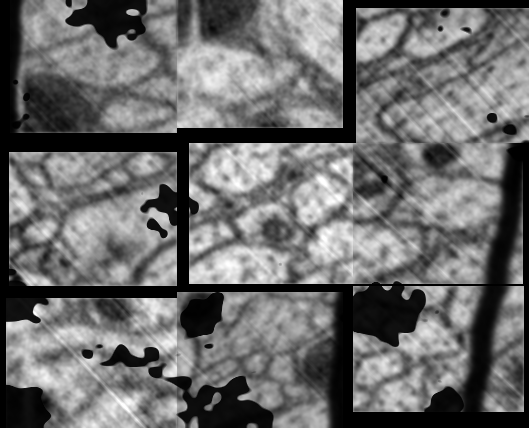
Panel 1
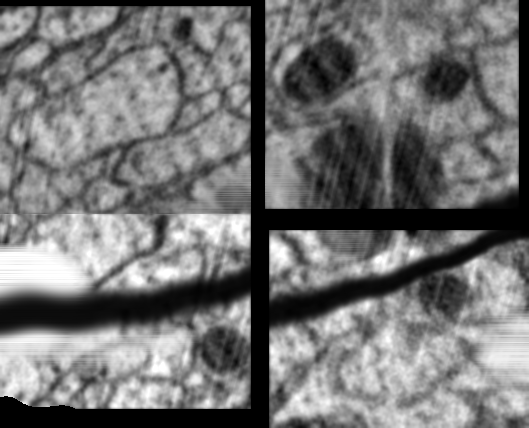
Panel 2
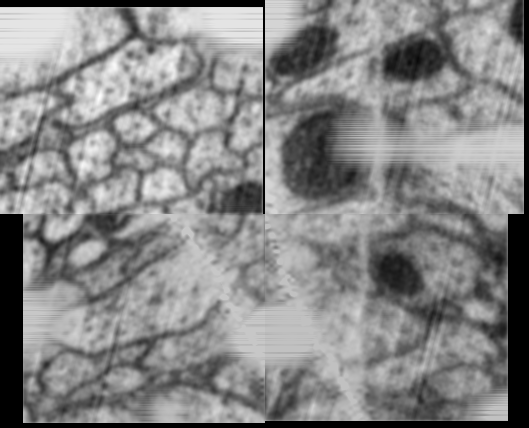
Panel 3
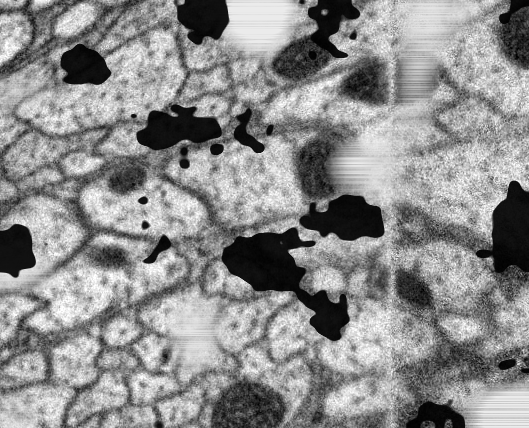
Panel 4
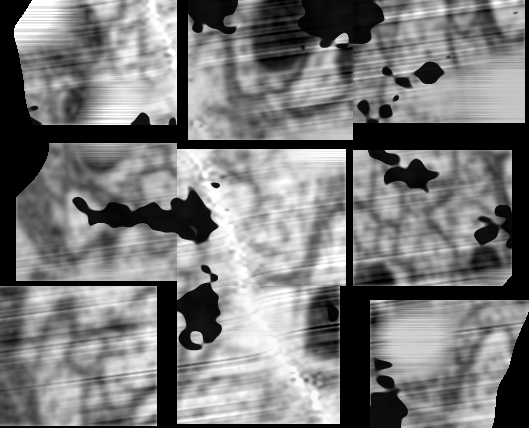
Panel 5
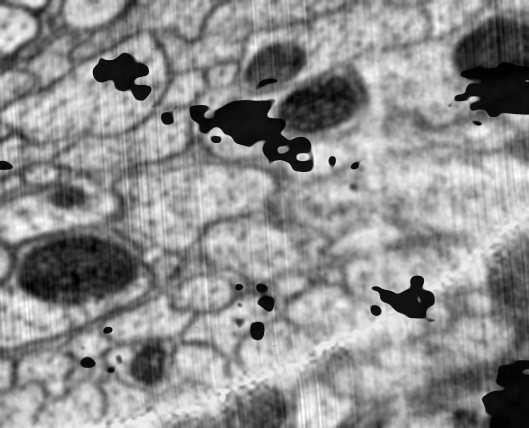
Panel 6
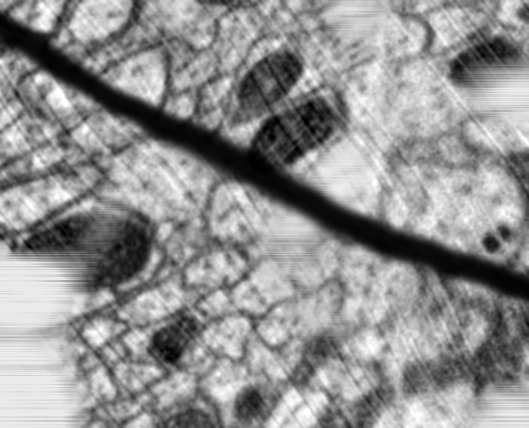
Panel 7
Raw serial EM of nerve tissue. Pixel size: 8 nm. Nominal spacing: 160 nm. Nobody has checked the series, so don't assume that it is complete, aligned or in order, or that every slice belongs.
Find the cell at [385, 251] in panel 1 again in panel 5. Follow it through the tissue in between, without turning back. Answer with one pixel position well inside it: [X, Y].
[273, 16]

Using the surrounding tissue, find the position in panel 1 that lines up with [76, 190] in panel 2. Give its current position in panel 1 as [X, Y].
[105, 164]

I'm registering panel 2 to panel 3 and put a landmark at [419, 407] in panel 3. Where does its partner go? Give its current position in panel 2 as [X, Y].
[447, 425]

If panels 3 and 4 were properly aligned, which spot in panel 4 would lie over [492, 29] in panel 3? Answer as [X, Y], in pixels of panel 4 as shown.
[503, 38]

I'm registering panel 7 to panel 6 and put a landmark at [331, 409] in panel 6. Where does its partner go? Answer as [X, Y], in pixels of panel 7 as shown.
[328, 398]

